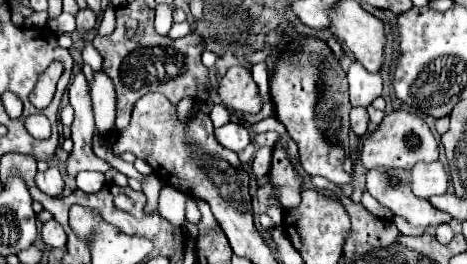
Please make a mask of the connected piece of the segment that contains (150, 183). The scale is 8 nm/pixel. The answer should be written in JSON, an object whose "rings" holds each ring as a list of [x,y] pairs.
{"rings":[[[155,173],[145,175],[143,181],[141,181],[141,187],[143,187],[143,193],[147,195],[147,209],[157,211],[157,197],[159,197],[159,191],[163,187],[161,179]]]}

